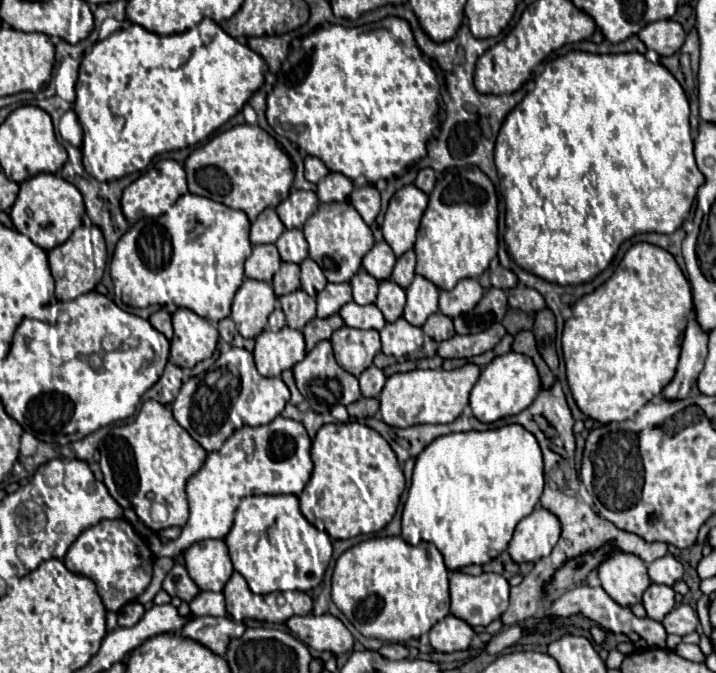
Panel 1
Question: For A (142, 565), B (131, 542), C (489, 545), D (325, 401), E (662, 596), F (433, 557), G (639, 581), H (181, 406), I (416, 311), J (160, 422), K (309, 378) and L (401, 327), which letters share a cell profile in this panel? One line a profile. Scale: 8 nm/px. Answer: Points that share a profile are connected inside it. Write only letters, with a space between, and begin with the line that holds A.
A B
C
D K
E
F
G
H
I
J
L

